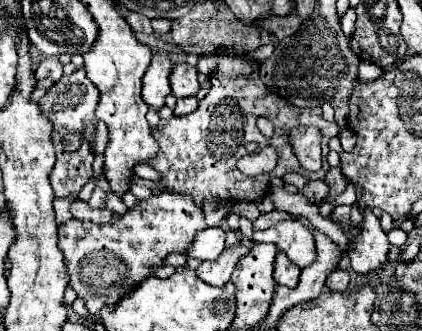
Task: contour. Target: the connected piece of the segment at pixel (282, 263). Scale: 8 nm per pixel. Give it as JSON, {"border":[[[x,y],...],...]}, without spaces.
{"border":[[[278,252],[276,260],[274,260],[274,282],[276,284],[284,284],[288,288],[294,288],[298,284],[298,276],[300,276],[300,268],[294,266],[286,254]]]}

